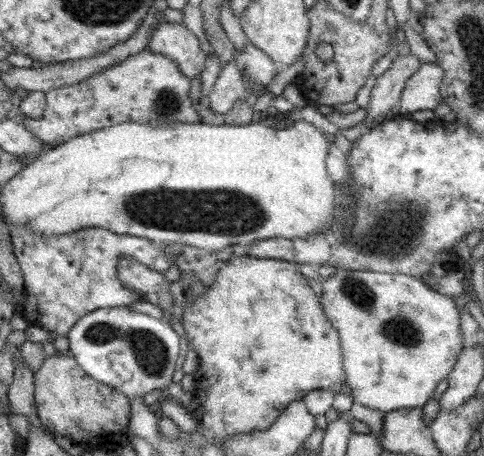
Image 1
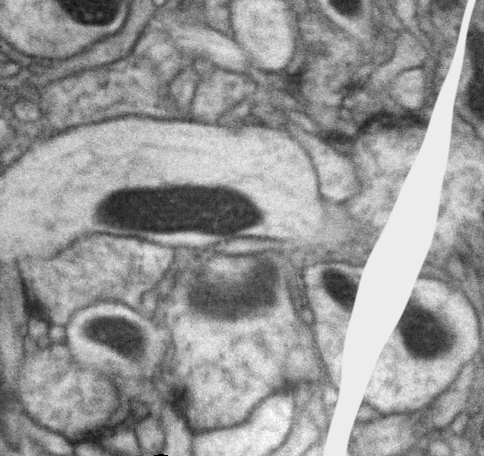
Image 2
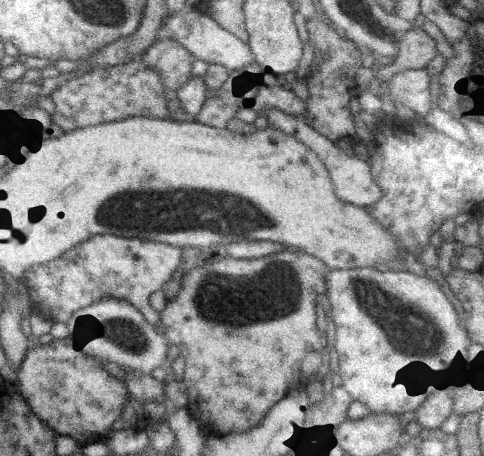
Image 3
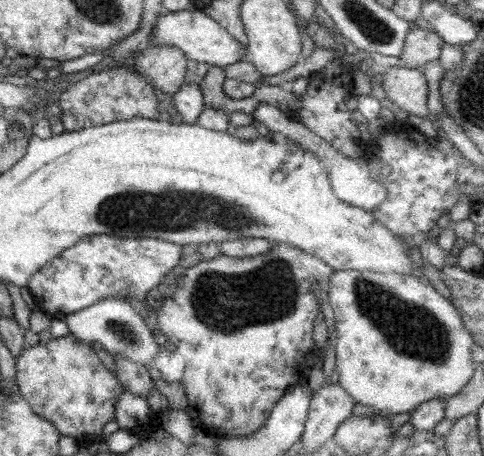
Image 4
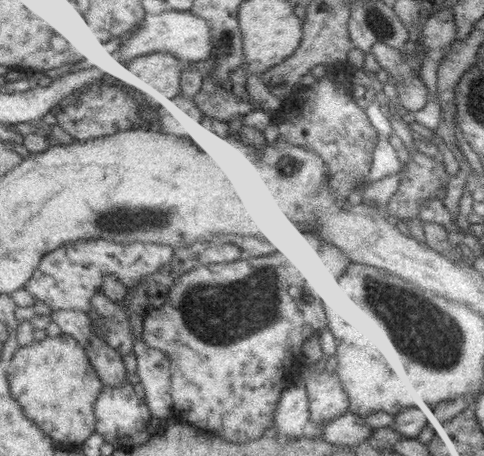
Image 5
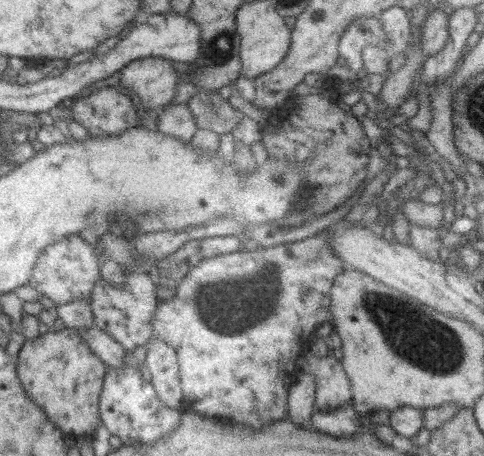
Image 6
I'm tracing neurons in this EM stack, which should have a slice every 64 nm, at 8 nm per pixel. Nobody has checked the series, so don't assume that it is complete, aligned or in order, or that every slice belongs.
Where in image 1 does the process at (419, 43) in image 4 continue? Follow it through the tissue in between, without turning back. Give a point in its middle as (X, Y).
(390, 86)

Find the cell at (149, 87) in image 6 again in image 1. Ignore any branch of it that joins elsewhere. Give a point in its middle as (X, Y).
(173, 40)

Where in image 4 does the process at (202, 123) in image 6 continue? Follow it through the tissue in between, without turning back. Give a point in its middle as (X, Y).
(212, 87)

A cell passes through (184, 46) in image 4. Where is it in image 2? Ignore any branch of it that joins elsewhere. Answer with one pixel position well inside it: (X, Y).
(219, 48)

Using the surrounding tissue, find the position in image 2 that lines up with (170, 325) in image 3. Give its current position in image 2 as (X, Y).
(160, 323)

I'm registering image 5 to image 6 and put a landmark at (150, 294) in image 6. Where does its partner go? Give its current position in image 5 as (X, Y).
(142, 302)

